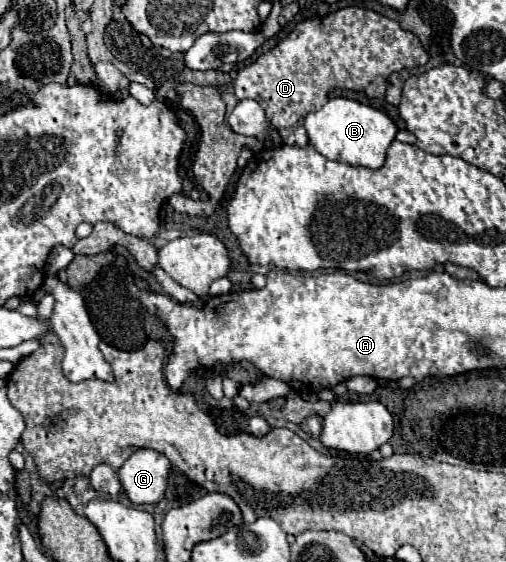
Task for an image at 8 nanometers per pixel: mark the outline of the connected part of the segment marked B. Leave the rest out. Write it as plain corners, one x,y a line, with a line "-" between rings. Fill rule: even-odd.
347,97
329,99
319,111
309,113
303,125
307,129
309,141
321,155
333,161
363,165
369,169
379,169
385,163
387,149
397,135
397,125
391,121
387,113

